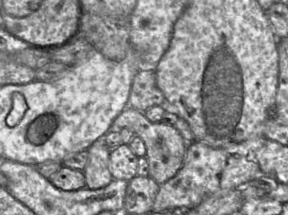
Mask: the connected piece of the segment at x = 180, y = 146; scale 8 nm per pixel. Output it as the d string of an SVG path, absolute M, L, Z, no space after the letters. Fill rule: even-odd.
M126 107L114 120L110 130L131 129L146 146L145 158L148 161L149 177L159 185L172 178L182 167L188 143L173 125L149 121L144 113L132 107Z

